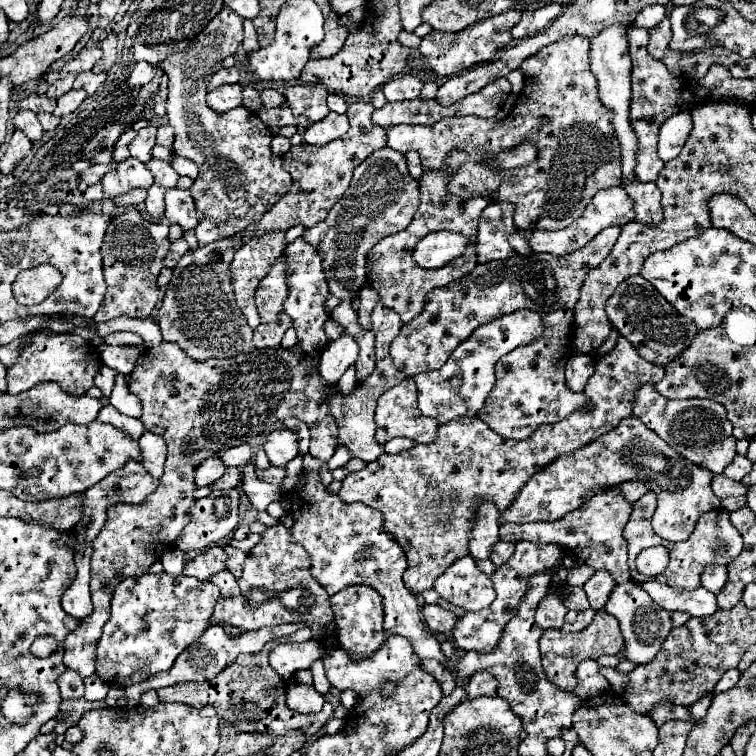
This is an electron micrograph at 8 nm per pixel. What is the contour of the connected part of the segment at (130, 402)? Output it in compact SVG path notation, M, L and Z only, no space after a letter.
M117 374L115 378L115 388L111 392L111 398L109 402L121 412L121 414L127 414L127 416L135 416L139 418L139 398L137 396L131 396L131 392L127 390L127 382L125 382L125 376L123 374Z

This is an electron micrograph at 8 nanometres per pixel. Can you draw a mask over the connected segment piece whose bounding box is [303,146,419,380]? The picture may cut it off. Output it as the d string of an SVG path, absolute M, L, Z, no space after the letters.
M383 146L355 168L351 186L347 188L343 198L331 208L329 216L303 232L303 240L321 252L323 272L329 284L329 292L339 298L339 304L331 312L331 318L337 320L343 326L343 332L355 338L355 342L359 344L359 358L355 362L357 380L363 380L363 376L369 376L371 368L375 368L375 350L373 350L375 336L373 332L365 330L359 324L357 312L353 310L353 298L367 278L365 260L369 256L369 250L381 238L401 232L409 226L413 214L417 212L417 206L419 206L419 182L411 178L405 164L405 156L395 152L393 148Z

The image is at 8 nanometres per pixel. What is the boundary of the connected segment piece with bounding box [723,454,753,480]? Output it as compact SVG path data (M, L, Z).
M737 454L735 460L723 470L723 474L725 474L727 478L731 478L731 480L741 480L741 478L751 470L751 466L753 466L753 464L751 464L745 456Z

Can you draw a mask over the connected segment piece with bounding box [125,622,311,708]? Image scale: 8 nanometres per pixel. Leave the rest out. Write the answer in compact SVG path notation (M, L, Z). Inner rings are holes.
M277 624L277 626L263 626L259 630L253 630L253 632L243 632L239 638L231 638L223 632L221 626L209 626L187 650L183 650L175 664L167 670L167 672L161 672L159 676L149 676L149 680L145 680L143 684L135 684L131 688L125 688L125 698L127 698L127 708L135 708L139 706L139 696L147 690L159 690L163 686L173 686L173 684L181 684L181 682L207 682L207 680L213 680L223 668L227 668L235 656L239 654L249 654L249 652L259 652L263 648L265 642L269 640L275 640L275 638L281 638L281 636L287 636L287 634L293 634L295 630L299 628L311 628L309 624Z

